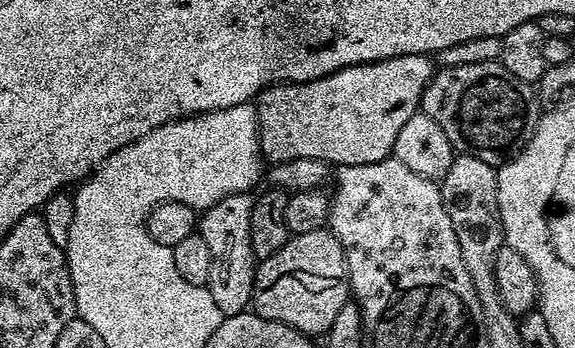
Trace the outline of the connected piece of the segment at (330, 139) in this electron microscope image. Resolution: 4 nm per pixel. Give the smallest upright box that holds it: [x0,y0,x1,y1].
[259,54,437,167]

